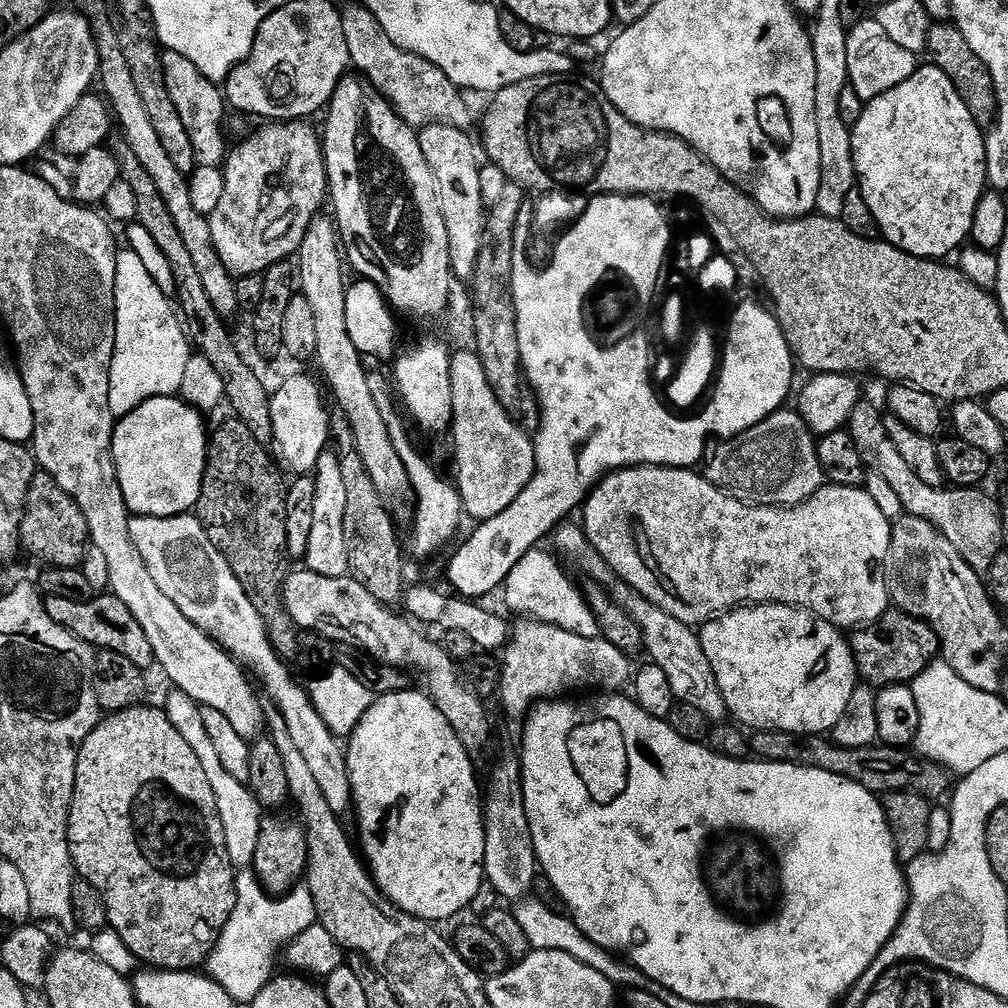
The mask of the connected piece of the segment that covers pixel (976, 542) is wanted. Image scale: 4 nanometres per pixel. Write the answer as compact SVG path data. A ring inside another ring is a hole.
M861 402L850 414L846 430L854 438L854 446L858 446L858 454L865 465L875 475L882 477L898 494L902 502L904 512L910 516L917 516L926 522L930 522L944 535L946 542L962 554L962 558L979 574L985 574L990 570L998 554L1005 547L1006 537L1002 534L1002 518L1000 517L1000 505L992 500L986 493L980 492L979 487L958 488L955 486L926 486L914 470L903 460L902 454L898 454L898 446L890 442L886 434L882 412L879 412L872 404Z

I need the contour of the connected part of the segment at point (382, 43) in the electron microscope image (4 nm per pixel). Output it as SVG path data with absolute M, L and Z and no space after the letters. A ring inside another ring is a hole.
M363 3L343 5L340 17L346 34L346 50L350 50L351 67L388 100L392 109L411 128L419 130L428 124L449 124L455 128L471 129L472 108L464 101L465 93L450 82L438 66L390 42L382 26L378 26L378 18L374 18Z

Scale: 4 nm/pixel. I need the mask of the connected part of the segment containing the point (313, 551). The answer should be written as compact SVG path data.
M326 450L316 463L316 493L314 494L314 526L310 529L310 546L306 546L303 563L307 571L322 574L326 578L349 575L348 539L344 529L346 518L346 486L342 482L340 456Z

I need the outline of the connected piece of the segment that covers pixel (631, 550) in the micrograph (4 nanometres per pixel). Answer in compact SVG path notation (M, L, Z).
M641 464L638 468L619 468L617 472L610 472L607 476L603 477L603 479L597 483L596 487L589 492L588 499L585 500L582 505L582 513L584 512L582 527L588 536L588 540L592 543L592 549L594 549L594 551L611 566L613 573L615 573L623 583L630 585L638 594L642 594L649 602L651 602L651 604L658 606L662 610L666 610L666 614L678 618L678 622L691 624L693 626L703 626L707 624L709 620L723 613L730 612L734 608L751 606L754 604L791 604L797 608L806 609L808 612L812 613L813 616L821 620L835 624L836 627L841 630L855 630L863 625L873 624L882 613L889 611L890 601L888 598L888 583L884 577L884 563L888 560L893 521L888 520L886 516L882 514L882 510L878 510L874 498L870 498L870 494L863 487L847 488L846 486L838 486L837 484L828 484L815 492L809 500L803 500L801 504L794 504L787 508L758 508L755 504L744 504L741 500L734 499L732 496L728 495L727 492L722 491L719 486L711 484L711 482L708 481L707 475L700 473L699 476L698 473L699 471L691 468L662 468L658 464Z

